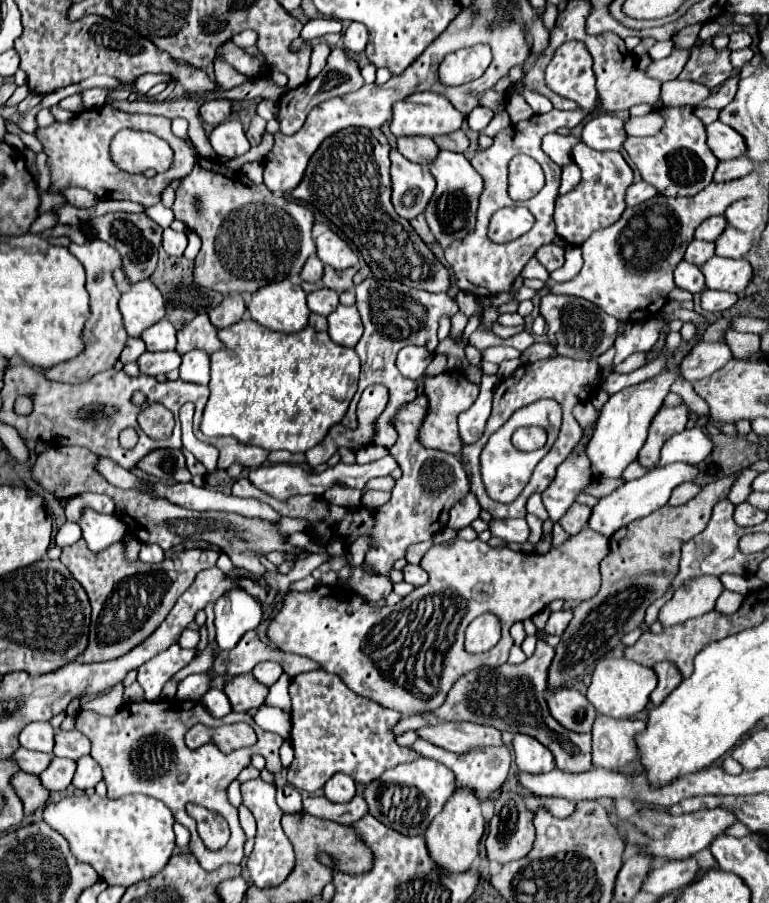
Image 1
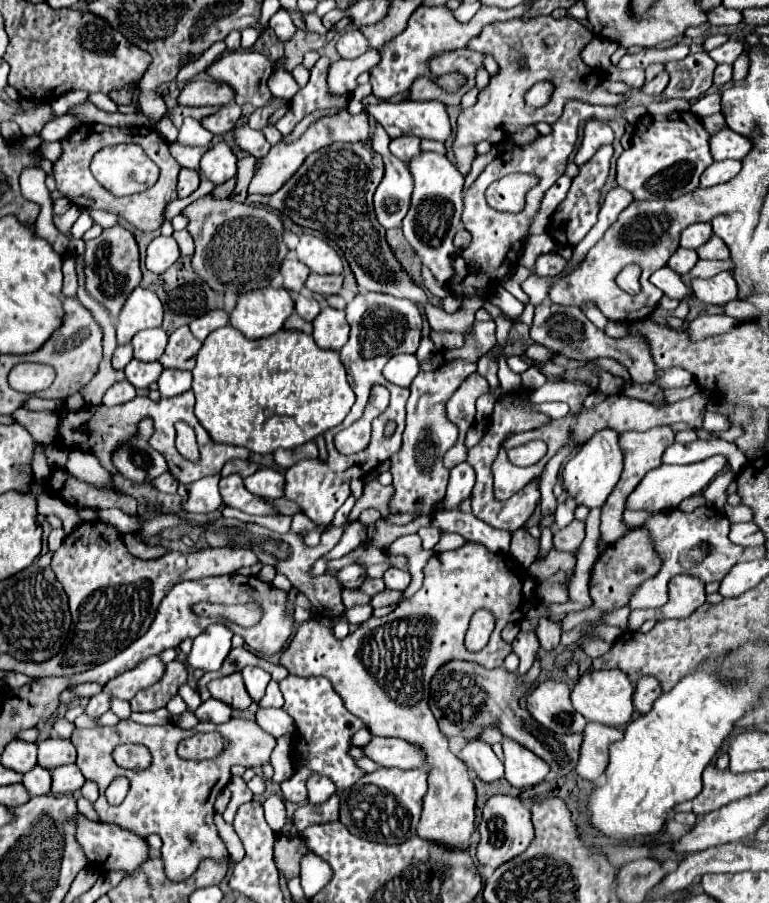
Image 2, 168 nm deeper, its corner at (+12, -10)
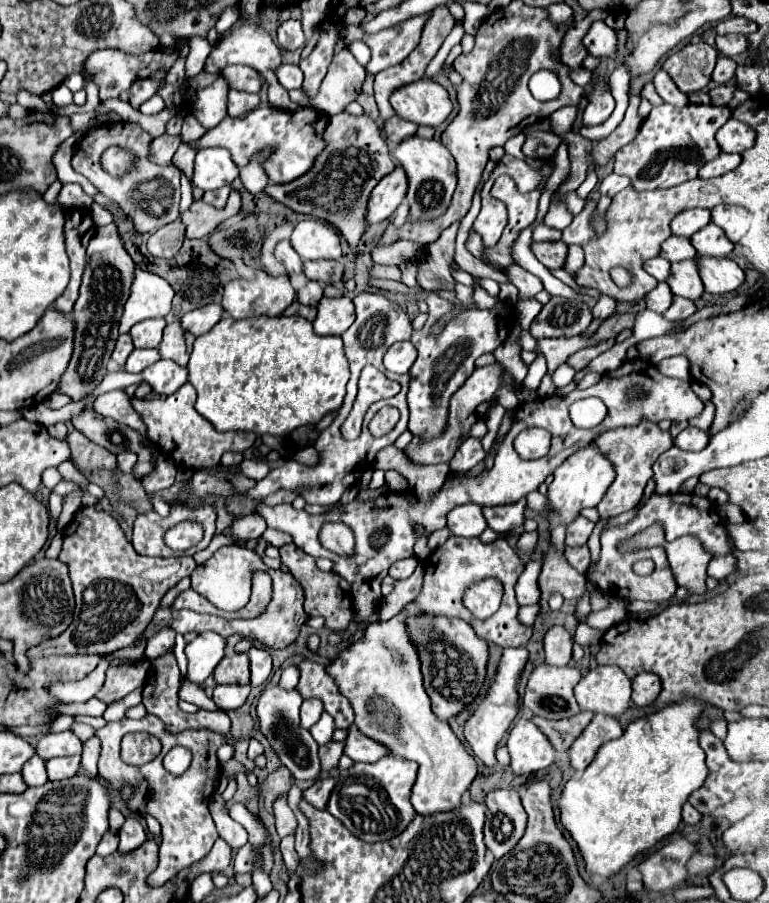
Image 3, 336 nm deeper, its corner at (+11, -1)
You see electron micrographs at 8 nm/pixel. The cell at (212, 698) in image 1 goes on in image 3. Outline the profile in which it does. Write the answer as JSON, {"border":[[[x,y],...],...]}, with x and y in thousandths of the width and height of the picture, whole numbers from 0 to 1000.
{"border":[[[282,759],[280,765],[277,765],[277,776],[293,785],[293,787],[300,787],[300,785],[308,785],[319,779],[321,770],[326,765],[326,759]]]}

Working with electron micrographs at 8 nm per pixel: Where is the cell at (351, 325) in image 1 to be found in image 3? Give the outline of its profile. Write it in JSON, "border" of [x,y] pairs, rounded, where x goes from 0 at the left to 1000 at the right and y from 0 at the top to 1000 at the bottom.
{"border":[[[420,329],[412,338],[412,353],[407,355],[412,371],[443,371],[462,353],[459,333],[446,329]]]}

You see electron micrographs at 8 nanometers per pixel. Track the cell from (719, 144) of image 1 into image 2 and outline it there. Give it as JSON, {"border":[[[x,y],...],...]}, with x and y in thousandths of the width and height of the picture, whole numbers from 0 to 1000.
{"border":[[[947,142],[926,148],[921,159],[923,159],[923,171],[928,177],[947,177],[947,175],[965,177],[973,171],[973,166],[978,166],[978,157],[973,153]]]}

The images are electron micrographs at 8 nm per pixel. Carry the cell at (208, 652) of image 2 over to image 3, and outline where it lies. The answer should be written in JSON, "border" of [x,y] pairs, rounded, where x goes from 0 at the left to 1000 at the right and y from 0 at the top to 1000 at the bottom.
{"border":[[[274,699],[256,703],[256,708],[243,712],[241,717],[241,725],[246,732],[241,752],[254,759],[261,759],[287,732],[290,721],[293,721],[293,708],[287,703]]]}

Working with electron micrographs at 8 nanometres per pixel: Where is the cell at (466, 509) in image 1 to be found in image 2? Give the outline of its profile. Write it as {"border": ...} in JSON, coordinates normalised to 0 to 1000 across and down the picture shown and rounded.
{"border":[[[609,512],[596,514],[593,518],[585,520],[585,534],[583,534],[583,545],[577,551],[577,567],[583,565],[596,565],[598,558],[611,551],[616,538],[616,523]]]}

